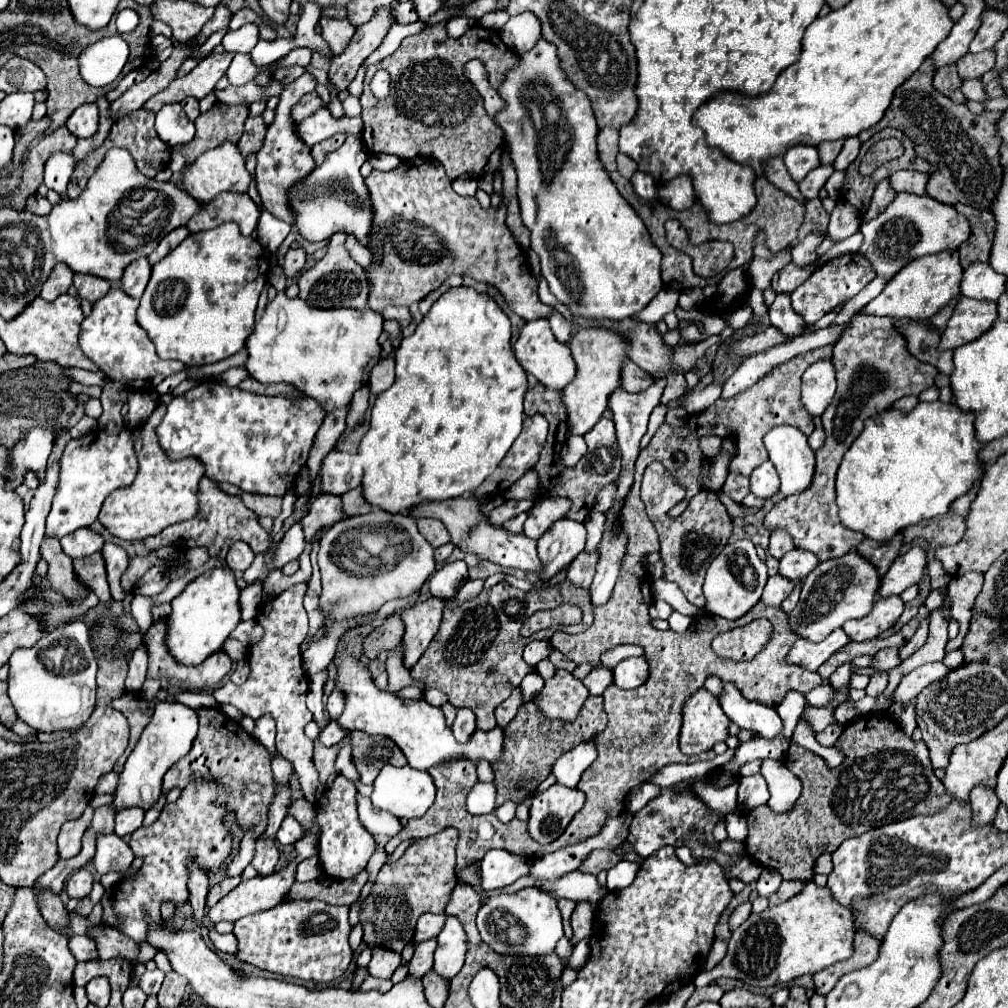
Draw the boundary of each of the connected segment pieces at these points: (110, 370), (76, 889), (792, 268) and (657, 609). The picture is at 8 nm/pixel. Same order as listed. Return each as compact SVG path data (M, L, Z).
M111 287L103 299L93 303L93 309L83 319L81 331L79 331L79 345L83 353L91 361L95 361L95 365L111 381L119 381L125 387L131 387L137 383L157 385L161 379L185 369L181 361L163 361L155 353L155 345L151 345L147 331L143 331L143 327L139 327L137 323L137 317L135 317L137 307L139 307L139 299L131 299L127 293L123 293L121 287Z
M79 869L75 871L69 879L67 879L67 893L69 897L87 897L91 893L91 885L93 885L93 875L89 869Z
M793 261L789 265L785 265L779 273L775 273L775 277L771 279L771 289L775 293L791 293L797 285L801 285L813 271L817 269L817 263L813 265L805 265L799 267Z
M654 600L649 607L649 614L652 619L667 620L672 612L672 607L660 600Z

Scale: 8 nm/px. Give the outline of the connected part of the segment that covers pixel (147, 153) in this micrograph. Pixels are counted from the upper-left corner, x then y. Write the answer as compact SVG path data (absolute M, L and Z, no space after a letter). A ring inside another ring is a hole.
M137 109L137 111L133 111L131 115L127 115L127 117L123 117L123 119L119 119L117 121L117 125L111 129L111 133L107 135L107 139L105 139L105 143L99 147L99 149L95 149L93 153L89 153L77 167L81 167L79 171L81 171L81 177L77 175L77 173L73 173L71 175L71 181L69 181L69 189L67 189L67 195L71 197L71 199L75 199L75 197L79 197L79 193L85 189L85 185L87 185L87 181L89 181L89 177L91 177L91 173L95 173L95 169L97 169L97 165L101 165L103 163L103 157L105 157L105 153L109 151L109 149L113 149L113 147L121 147L121 149L127 149L129 153L131 153L131 157L135 159L135 163L137 163L137 169L145 175L145 177L155 177L161 169L165 169L167 165L169 165L169 157L171 157L171 151L167 149L167 145L163 145L163 141L159 141L159 135L155 133L155 127L153 127L153 121L155 121L155 115L151 113L151 111L147 111L147 109Z

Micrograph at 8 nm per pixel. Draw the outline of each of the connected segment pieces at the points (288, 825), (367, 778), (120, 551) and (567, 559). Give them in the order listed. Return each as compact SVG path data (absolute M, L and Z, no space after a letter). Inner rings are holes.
M285 817L279 831L277 831L277 841L281 845L291 845L295 841L299 841L303 837L303 829L301 825L293 819L293 817Z
M355 731L351 747L353 747L353 763L359 771L361 783L365 785L373 785L375 777L379 775L379 769L385 763L397 767L407 765L407 757L403 757L403 751L389 737Z
M107 543L103 549L103 559L105 559L105 565L107 565L107 579L109 579L109 587L111 587L111 595L115 601L123 601L129 591L125 591L121 587L121 575L127 571L129 567L129 557L125 553L123 547L115 545L115 543Z
M559 519L555 521L547 533L537 539L539 559L543 561L543 581L555 577L563 567L567 567L583 549L587 541L587 529L579 521Z

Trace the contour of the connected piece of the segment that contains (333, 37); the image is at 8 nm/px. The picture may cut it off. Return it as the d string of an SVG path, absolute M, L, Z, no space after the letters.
M321 17L319 25L323 29L321 37L327 41L327 45L329 45L333 56L340 55L344 51L347 45L349 45L353 33L355 33L355 27L351 27L347 19L339 21L339 19Z

